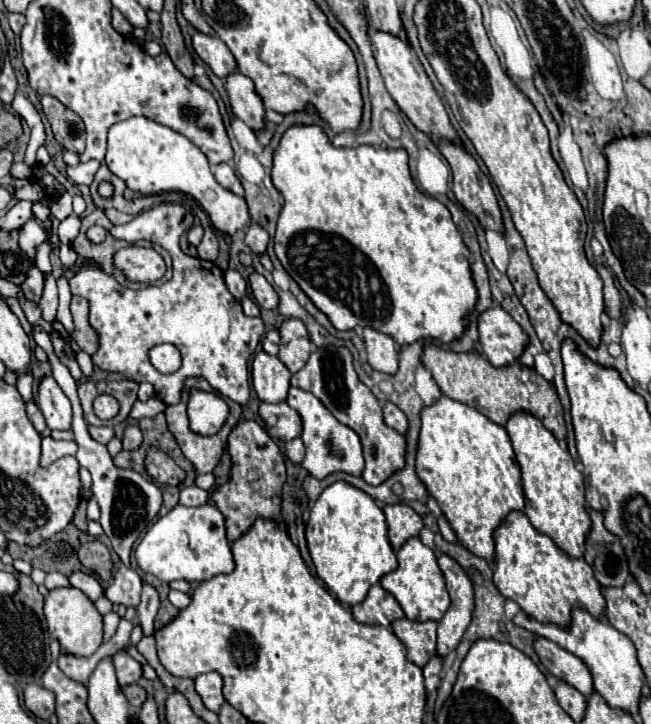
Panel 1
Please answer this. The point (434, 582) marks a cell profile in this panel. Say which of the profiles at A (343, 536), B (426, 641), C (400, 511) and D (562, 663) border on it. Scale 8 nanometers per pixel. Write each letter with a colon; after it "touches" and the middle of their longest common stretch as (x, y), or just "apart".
A: touches (394, 569)
B: touches (421, 620)
C: touches (406, 541)
D: apart

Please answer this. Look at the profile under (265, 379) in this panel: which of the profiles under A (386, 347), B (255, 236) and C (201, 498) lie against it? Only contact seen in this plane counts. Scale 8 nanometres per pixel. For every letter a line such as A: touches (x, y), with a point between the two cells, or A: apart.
A: apart
B: apart
C: apart

